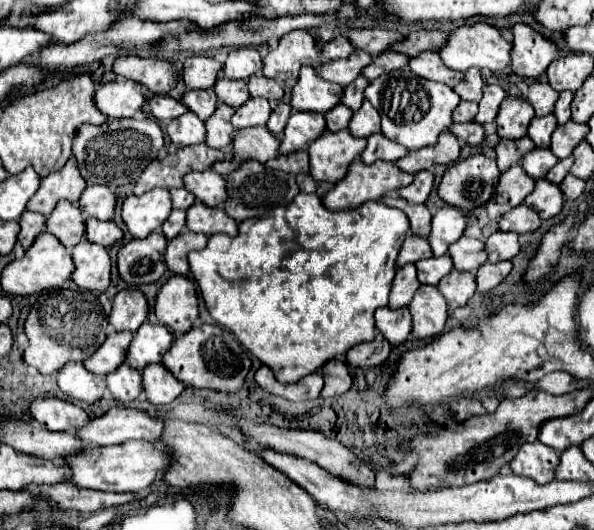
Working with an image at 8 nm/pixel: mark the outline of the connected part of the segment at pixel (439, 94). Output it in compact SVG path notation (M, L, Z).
M407 66L371 80L369 88L365 88L365 98L381 114L383 134L393 142L403 144L407 150L419 150L435 144L437 136L453 124L451 112L461 102L461 98L449 86L419 78Z

